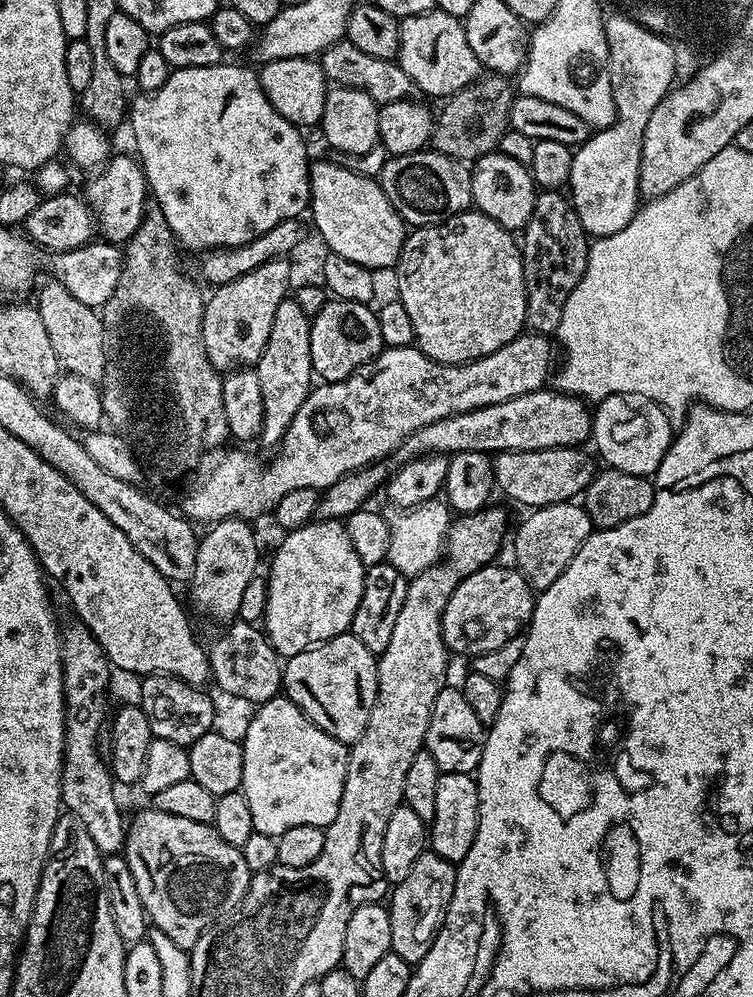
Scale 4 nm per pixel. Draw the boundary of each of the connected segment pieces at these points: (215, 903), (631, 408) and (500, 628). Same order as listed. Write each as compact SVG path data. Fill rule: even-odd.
M151 806L145 808L145 812L138 813L133 820L131 817L127 825L122 855L130 866L130 874L134 874L134 886L138 886L138 898L142 898L151 927L162 930L162 934L178 942L178 946L191 950L207 928L236 911L250 886L253 872L246 866L243 851L230 846L230 842L222 842L211 824L162 814Z
M632 392L614 393L595 405L590 438L607 467L651 477L673 442L674 424L663 407L648 397Z
M493 562L470 574L458 582L442 614L442 634L449 653L487 657L499 648L511 645L515 641L512 639L516 635L519 637L532 619L536 598L532 585L515 566L503 568L500 562Z

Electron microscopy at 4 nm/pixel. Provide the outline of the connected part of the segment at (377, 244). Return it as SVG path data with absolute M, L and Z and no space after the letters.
M320 160L311 165L310 217L316 223L327 251L333 256L350 258L373 270L395 269L404 249L406 225L404 219L394 210L390 198L380 189L379 179L359 176L359 171L344 168L338 162Z

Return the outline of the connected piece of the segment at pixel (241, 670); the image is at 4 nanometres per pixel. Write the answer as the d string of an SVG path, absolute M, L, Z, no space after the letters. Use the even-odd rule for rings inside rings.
M242 619L229 623L228 628L216 641L207 645L208 664L212 667L211 679L216 680L216 684L228 696L237 696L240 700L245 700L251 706L259 706L268 700L272 700L282 692L282 660L277 656L272 648L272 643L256 624L247 624Z

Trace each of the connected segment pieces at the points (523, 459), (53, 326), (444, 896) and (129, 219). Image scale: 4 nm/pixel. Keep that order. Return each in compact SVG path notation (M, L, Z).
M579 447L551 448L550 450L530 450L529 452L498 452L495 453L492 469L496 479L495 487L500 488L516 504L525 504L525 509L541 508L567 500L575 501L587 488L592 477L596 475L597 465L592 465L590 457Z
M51 278L45 279L44 285L39 285L38 291L35 293L35 303L42 314L42 323L46 326L46 334L50 338L50 346L54 346L54 354L58 358L61 369L64 372L73 372L78 374L80 378L103 381L104 378L104 322L101 313L97 309L86 306L82 302L78 302L78 298L74 298L74 294L70 294L70 290L66 290L64 286L57 280Z
M425 850L418 854L418 862L410 869L410 874L402 878L390 892L386 907L390 918L390 942L392 951L408 964L420 964L426 954L430 954L430 946L434 946L440 927L444 924L444 915L452 901L456 885L457 865L451 864L436 852Z
M113 155L103 168L95 173L96 176L88 184L86 203L92 210L95 227L105 241L117 246L127 244L128 239L138 230L144 211L148 207L150 193L144 169L135 155Z

